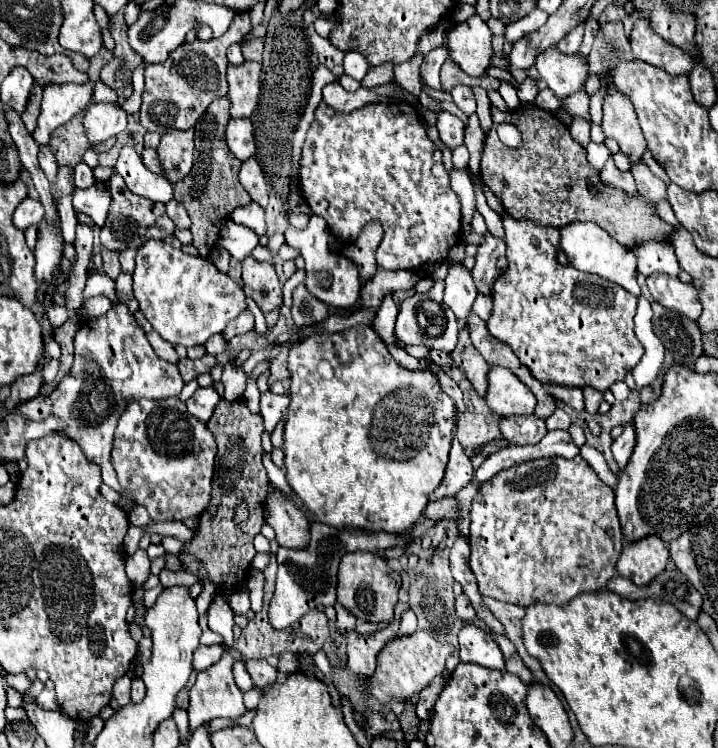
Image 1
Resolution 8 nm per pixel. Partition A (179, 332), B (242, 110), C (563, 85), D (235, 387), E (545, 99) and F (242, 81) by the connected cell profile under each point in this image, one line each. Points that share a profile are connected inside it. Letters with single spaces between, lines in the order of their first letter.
A
B F
C
D
E

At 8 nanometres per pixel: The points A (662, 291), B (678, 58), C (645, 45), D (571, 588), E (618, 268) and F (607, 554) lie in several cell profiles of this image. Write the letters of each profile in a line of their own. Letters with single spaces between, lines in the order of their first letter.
A
B C
D F
E

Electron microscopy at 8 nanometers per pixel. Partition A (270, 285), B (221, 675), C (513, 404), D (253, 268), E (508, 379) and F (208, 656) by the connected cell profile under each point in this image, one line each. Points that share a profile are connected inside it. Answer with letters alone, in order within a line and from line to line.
A D
B
C E
F

